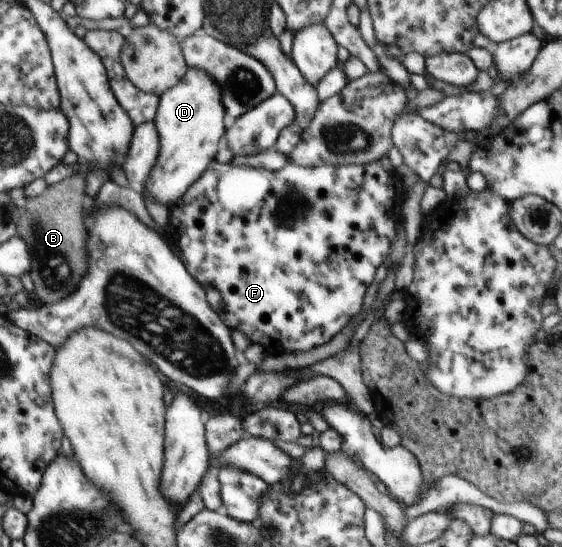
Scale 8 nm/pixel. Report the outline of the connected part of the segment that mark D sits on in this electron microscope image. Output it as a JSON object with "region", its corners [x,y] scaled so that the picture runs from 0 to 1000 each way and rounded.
{"region":[[[338,121],[317,155],[286,176],[279,225],[288,272],[279,303],[260,336],[262,353],[281,371],[301,377],[317,367],[374,307],[386,278],[399,265],[402,194],[395,157],[361,126]]]}

